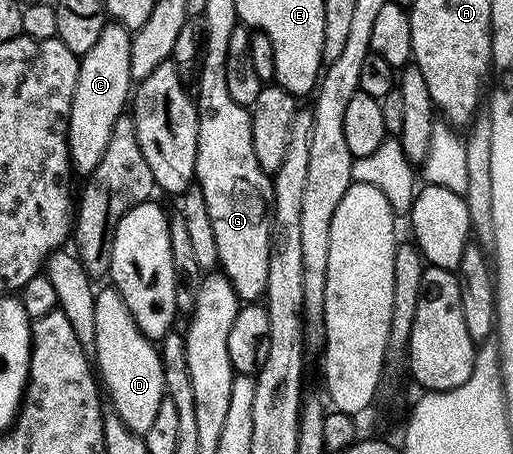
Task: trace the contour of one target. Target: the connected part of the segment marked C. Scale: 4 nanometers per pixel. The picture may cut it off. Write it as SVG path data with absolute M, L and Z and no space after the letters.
M115 22L105 23L102 34L85 56L79 57L80 69L78 82L72 99L72 109L67 116L68 122L68 159L73 173L80 178L87 178L102 154L106 154L106 145L110 134L114 134L114 122L125 115L130 93L134 88L130 70L130 52L132 50L132 33Z

